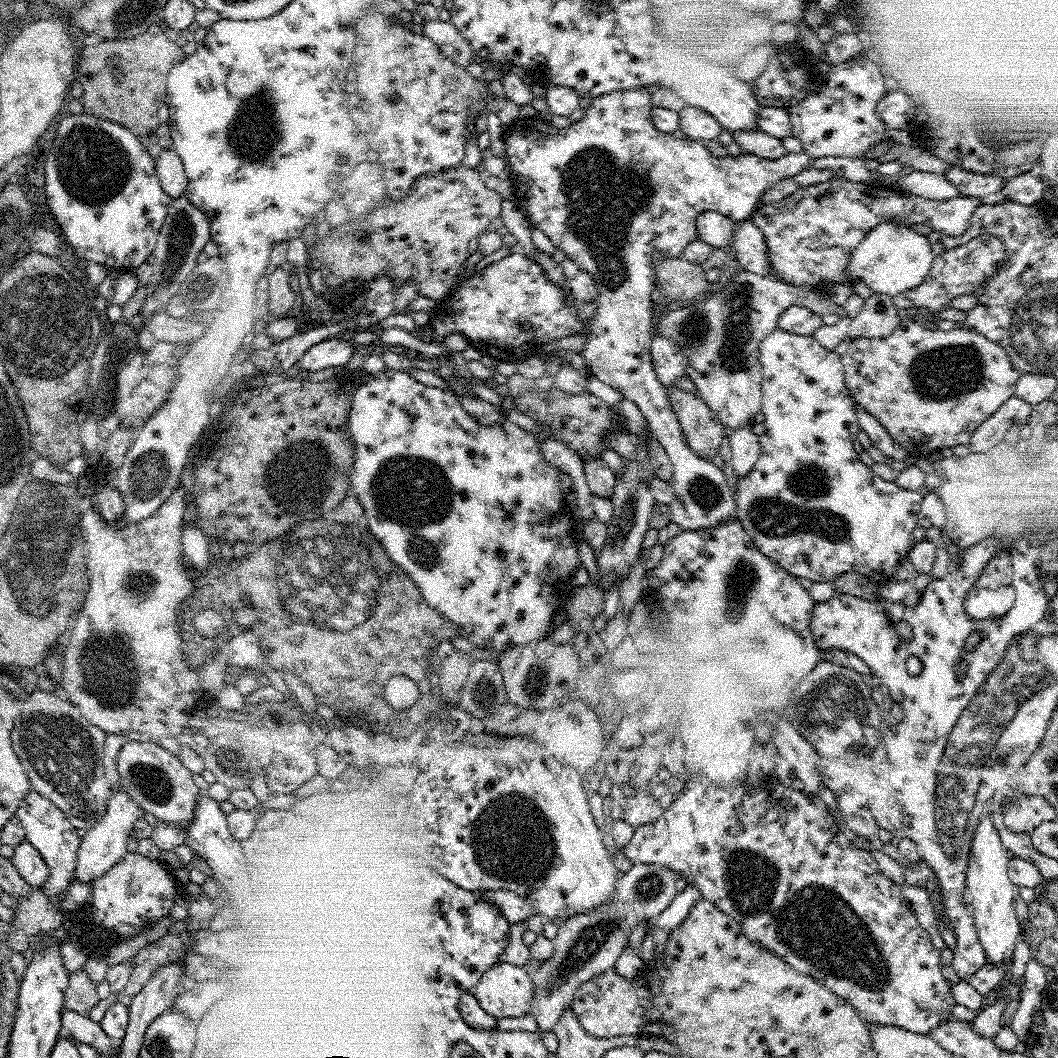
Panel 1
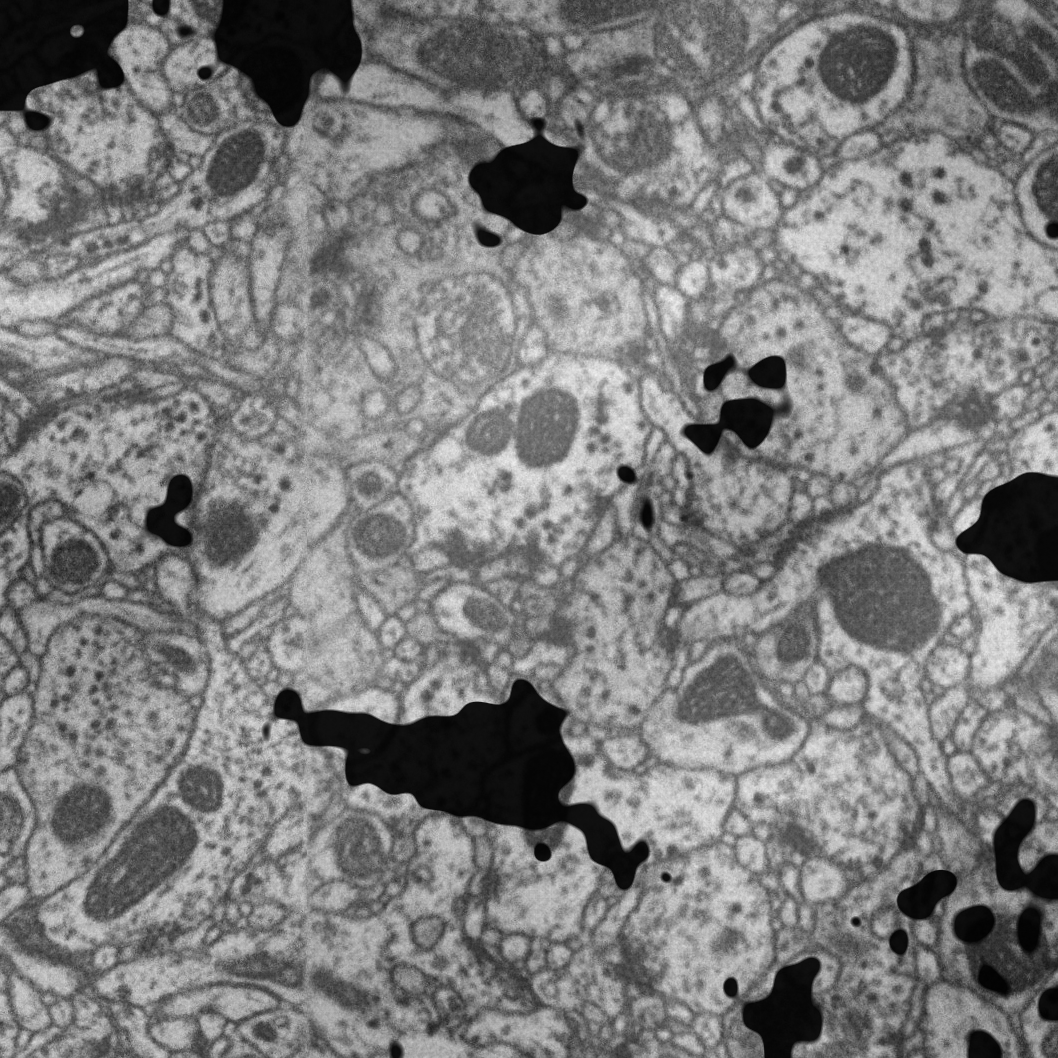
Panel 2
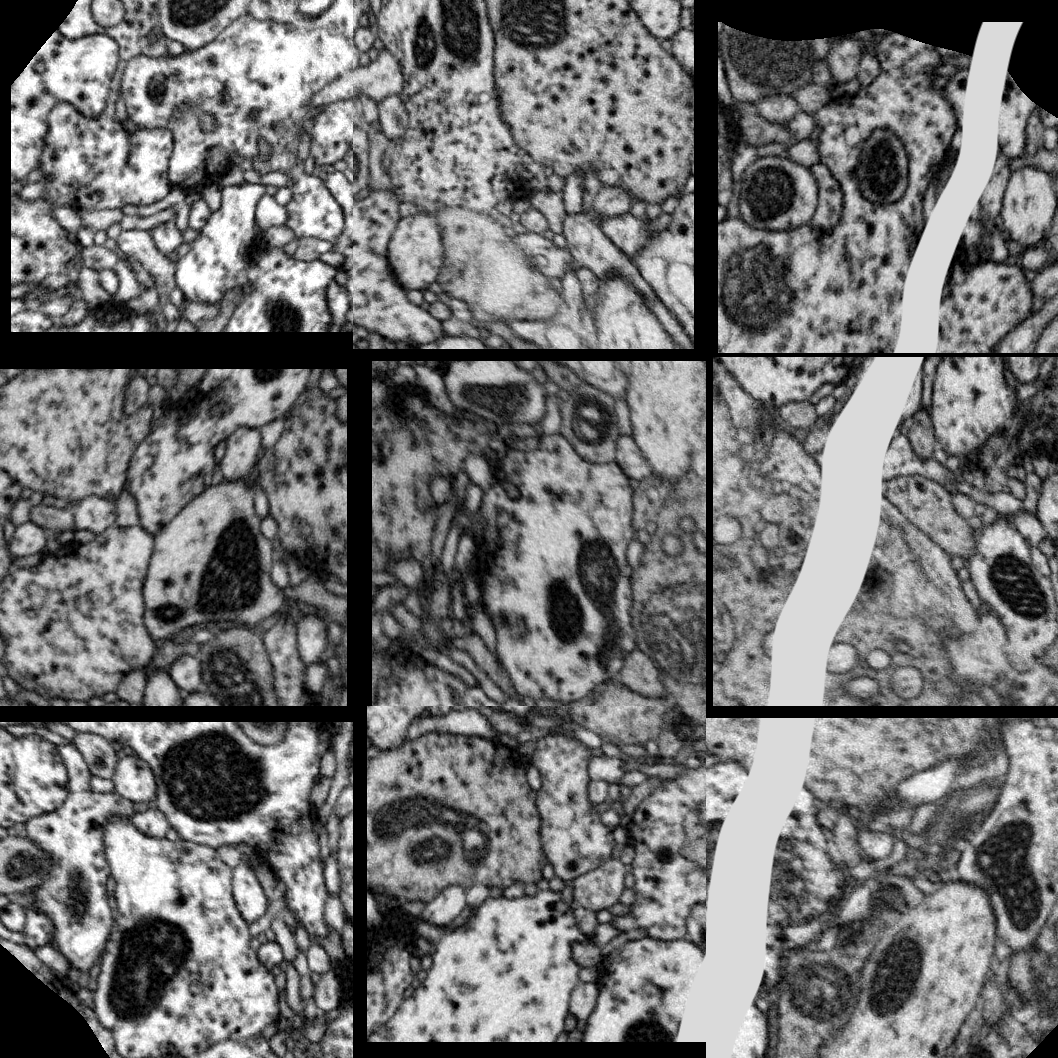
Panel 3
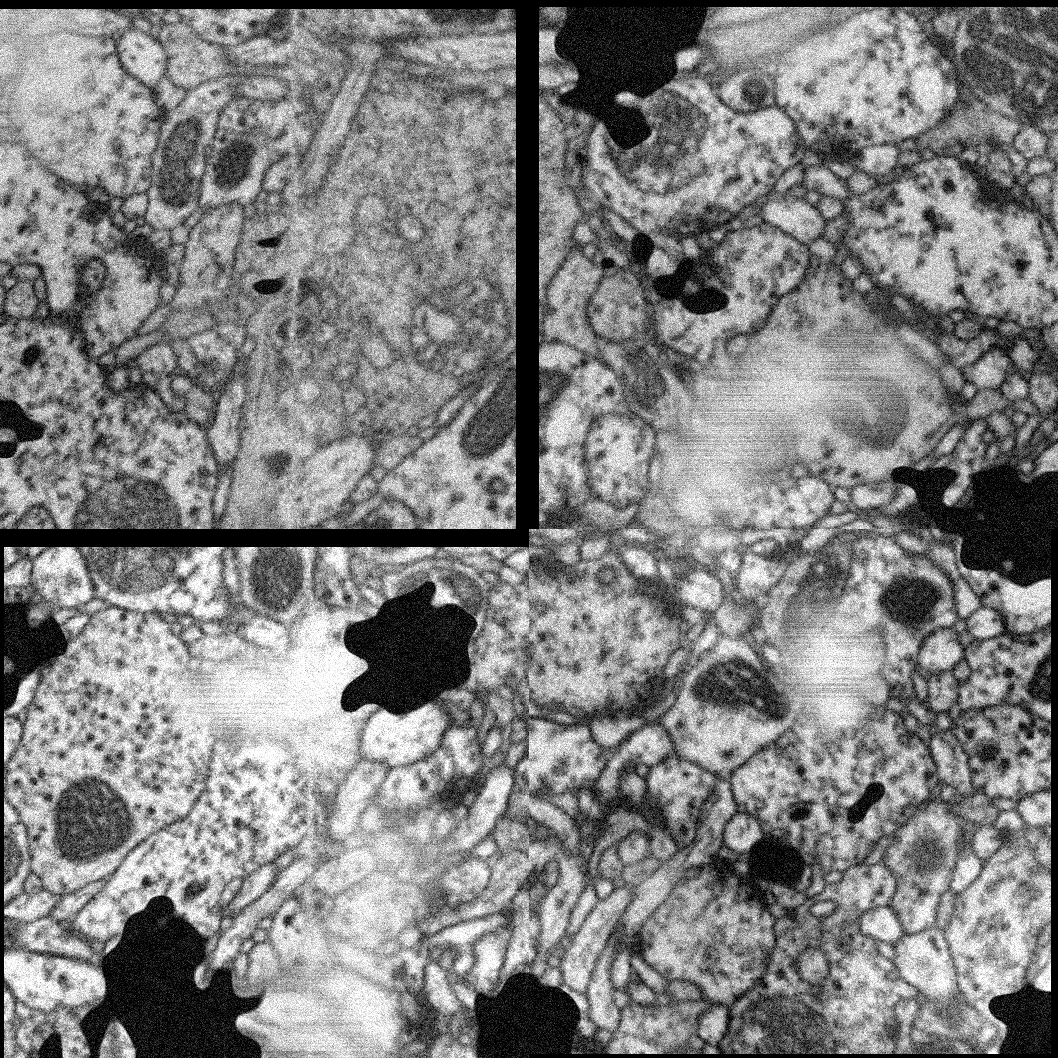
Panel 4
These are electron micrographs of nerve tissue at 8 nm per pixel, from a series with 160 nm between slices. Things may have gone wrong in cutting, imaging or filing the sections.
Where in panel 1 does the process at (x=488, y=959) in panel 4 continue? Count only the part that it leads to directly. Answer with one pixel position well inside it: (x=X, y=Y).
(x=816, y=505)

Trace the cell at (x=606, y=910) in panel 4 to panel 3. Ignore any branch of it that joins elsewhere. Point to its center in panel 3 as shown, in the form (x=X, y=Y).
(x=163, y=274)

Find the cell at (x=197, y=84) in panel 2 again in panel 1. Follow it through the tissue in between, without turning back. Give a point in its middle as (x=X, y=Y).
(x=48, y=830)

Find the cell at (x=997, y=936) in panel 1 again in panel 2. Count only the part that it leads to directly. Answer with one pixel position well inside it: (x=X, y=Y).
(x=236, y=1003)

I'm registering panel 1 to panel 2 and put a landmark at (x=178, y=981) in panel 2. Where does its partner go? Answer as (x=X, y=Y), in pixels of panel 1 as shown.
(x=972, y=905)

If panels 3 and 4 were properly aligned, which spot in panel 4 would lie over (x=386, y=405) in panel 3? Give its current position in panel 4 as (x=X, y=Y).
(x=540, y=648)

